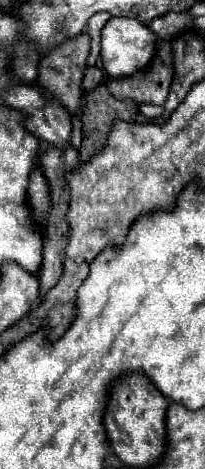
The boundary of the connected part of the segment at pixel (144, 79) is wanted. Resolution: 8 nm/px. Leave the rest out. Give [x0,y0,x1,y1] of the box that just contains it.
[107,42,173,104]

